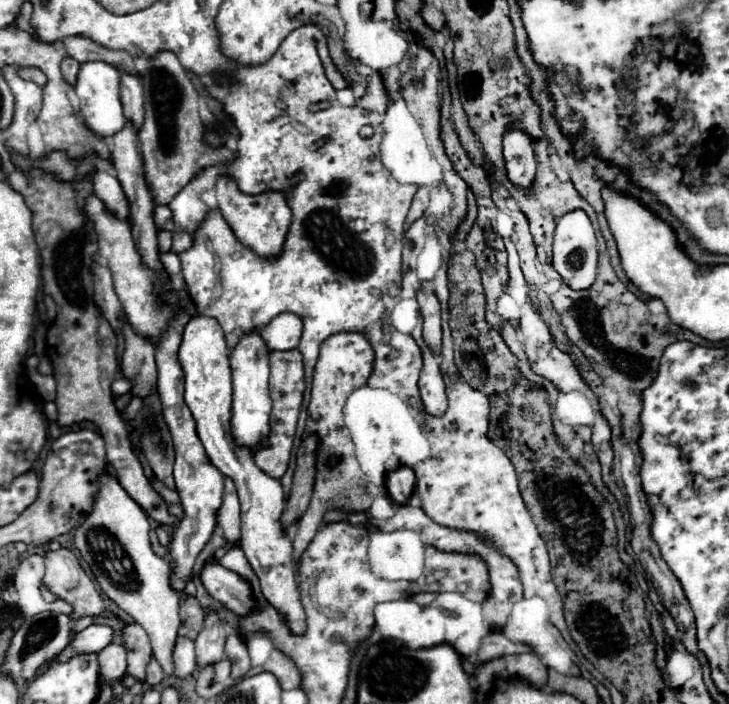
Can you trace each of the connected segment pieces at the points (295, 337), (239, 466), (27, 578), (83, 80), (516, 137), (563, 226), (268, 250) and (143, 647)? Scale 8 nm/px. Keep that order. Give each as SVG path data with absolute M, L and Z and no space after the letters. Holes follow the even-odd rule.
M280 313L258 333L264 339L268 351L290 351L300 343L302 321L294 313Z
M194 309L190 311L190 319L182 331L182 343L178 347L178 365L184 373L184 403L196 421L196 435L204 445L208 463L222 475L230 477L236 485L242 507L240 549L260 579L260 591L264 599L284 617L292 635L302 635L306 631L306 615L300 603L296 565L292 559L292 541L280 525L280 515L286 503L284 491L278 479L264 475L256 467L246 447L236 447L236 443L232 443L228 427L232 417L230 349L226 347L224 331L214 317L200 315Z
M28 555L20 561L16 573L14 573L14 587L18 593L16 607L22 613L22 617L34 617L42 611L52 613L66 613L68 615L68 603L64 601L44 601L40 591L40 585L45 573L44 559L40 555ZM36 573L36 575L34 575Z
M84 63L74 89L80 99L80 115L90 131L100 137L108 137L126 125L120 103L120 71L116 71L116 67L108 67L108 63Z
M506 131L504 161L512 185L528 193L534 183L536 159L532 151L532 141L528 139L528 135L524 135L524 131Z
M584 211L566 213L558 221L556 235L554 235L554 261L552 261L554 269L560 273L560 277L570 289L582 291L582 289L588 289L596 279L596 261L598 261L596 235L588 215Z
M218 175L216 179L216 197L218 197L218 207L232 227L234 235L250 249L254 249L260 257L276 257L282 251L284 237L290 227L290 207L284 199L284 193L278 191L266 191L262 195L244 195L238 187L236 181L228 175Z
M130 623L122 631L122 643L128 651L128 667L124 675L132 675L140 681L146 679L146 665L150 661L150 639L138 623Z

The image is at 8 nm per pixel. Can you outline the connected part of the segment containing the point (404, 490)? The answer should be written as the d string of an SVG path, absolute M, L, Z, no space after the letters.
M398 467L386 475L386 493L396 503L406 503L414 489L414 471L410 467Z

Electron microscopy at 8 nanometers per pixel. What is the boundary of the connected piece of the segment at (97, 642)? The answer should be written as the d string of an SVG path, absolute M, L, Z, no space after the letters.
M90 625L84 631L80 631L68 645L66 649L56 657L56 661L66 663L74 659L76 655L84 653L98 653L112 641L112 629L108 625Z

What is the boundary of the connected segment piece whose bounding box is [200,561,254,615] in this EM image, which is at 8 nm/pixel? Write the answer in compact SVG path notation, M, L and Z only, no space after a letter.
M206 561L200 571L200 581L212 599L220 601L224 607L234 611L236 615L246 615L252 611L254 601L250 593L250 585L244 583L238 575L224 569L218 561Z

